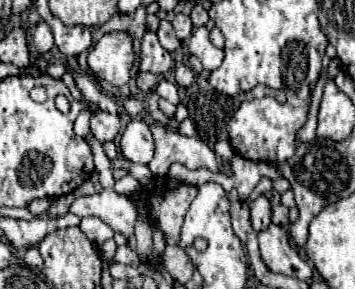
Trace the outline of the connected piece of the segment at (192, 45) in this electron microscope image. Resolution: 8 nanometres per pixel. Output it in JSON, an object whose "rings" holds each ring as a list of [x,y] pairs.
{"rings":[[[195,28],[189,38],[189,53],[195,55],[205,70],[209,72],[219,68],[224,59],[223,49],[215,47],[209,39],[207,28]]]}

